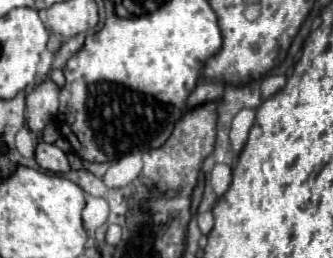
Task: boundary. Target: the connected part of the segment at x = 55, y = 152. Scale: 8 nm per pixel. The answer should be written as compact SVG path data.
M40 141L36 145L34 159L36 159L36 163L42 169L48 169L52 173L66 173L66 171L70 171L70 165L68 165L68 159L66 159L64 151L58 149L56 145L50 145L50 143Z

